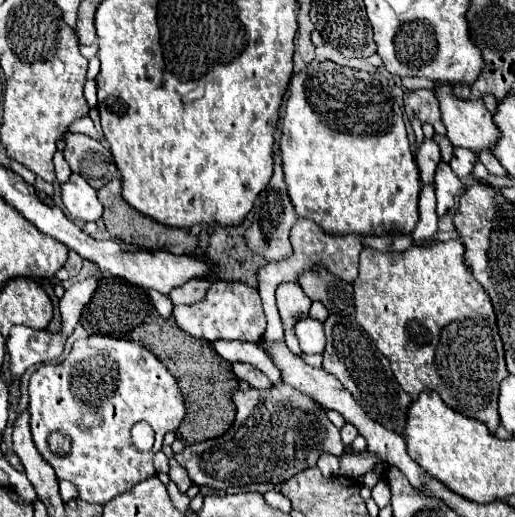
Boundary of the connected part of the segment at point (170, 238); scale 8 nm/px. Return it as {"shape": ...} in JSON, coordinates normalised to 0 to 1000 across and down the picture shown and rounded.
{"shape":[[[219,344],[212,356],[204,356],[196,368],[192,368],[192,387],[204,402],[200,410],[200,429],[208,437],[208,449],[227,460],[227,464],[239,464],[239,468],[250,468],[250,472],[266,472],[274,480],[289,480],[289,484],[305,484],[305,480],[320,480],[336,491],[359,491],[367,484],[375,484],[383,476],[383,460],[371,456],[363,445],[351,445],[351,441],[324,441],[293,422],[282,422],[278,414],[270,414],[266,406],[258,406],[239,383],[235,383],[235,348],[231,344]]]}

